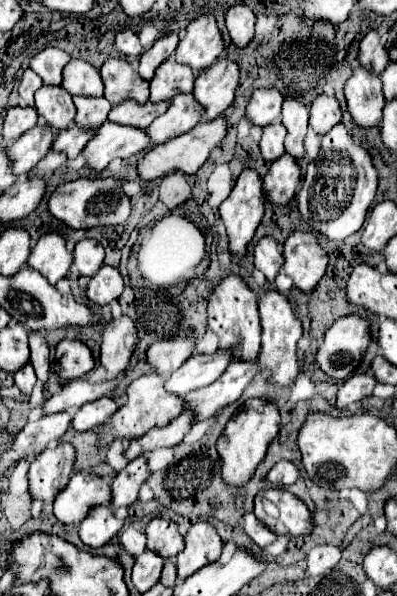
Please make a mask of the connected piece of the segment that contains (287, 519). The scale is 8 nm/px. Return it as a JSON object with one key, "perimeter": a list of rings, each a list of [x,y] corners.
{"perimeter":[[[269,489],[257,497],[255,517],[259,517],[277,535],[301,537],[313,531],[311,511],[285,489]]]}

